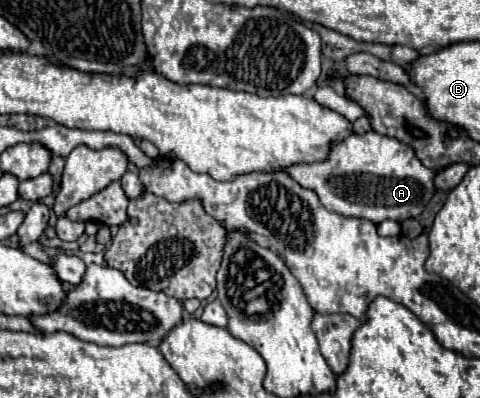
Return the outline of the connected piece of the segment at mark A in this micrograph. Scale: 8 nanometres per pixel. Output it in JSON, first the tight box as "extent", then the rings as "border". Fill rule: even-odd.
{"extent":[285,131,435,225],"border":[[[375,131],[349,135],[331,147],[327,161],[311,165],[293,165],[285,169],[301,187],[313,189],[321,203],[339,215],[361,217],[379,225],[385,219],[403,223],[423,213],[435,195],[435,171],[425,167],[411,145]]]}

